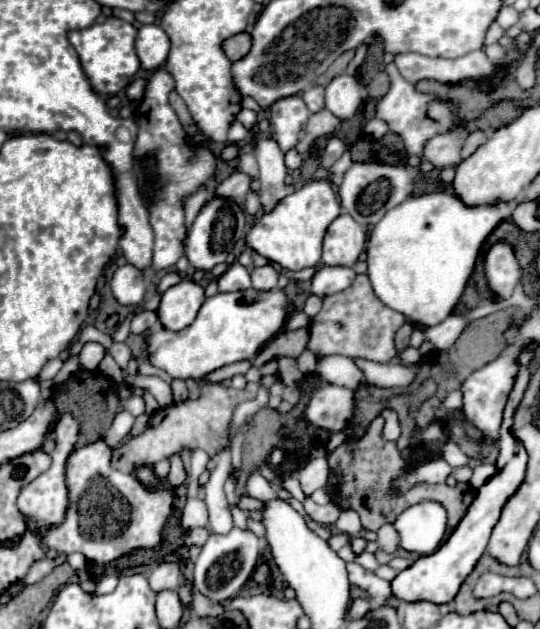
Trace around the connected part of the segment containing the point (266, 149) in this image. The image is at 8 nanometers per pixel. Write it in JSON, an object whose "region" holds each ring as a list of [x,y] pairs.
{"region":[[[258,138],[254,144],[250,144],[250,148],[260,166],[260,174],[258,174],[258,180],[262,184],[260,202],[264,206],[264,210],[268,212],[276,206],[276,202],[280,198],[284,198],[286,194],[292,192],[284,182],[284,178],[288,174],[288,170],[284,166],[284,152],[280,150],[280,146],[274,138]]]}

